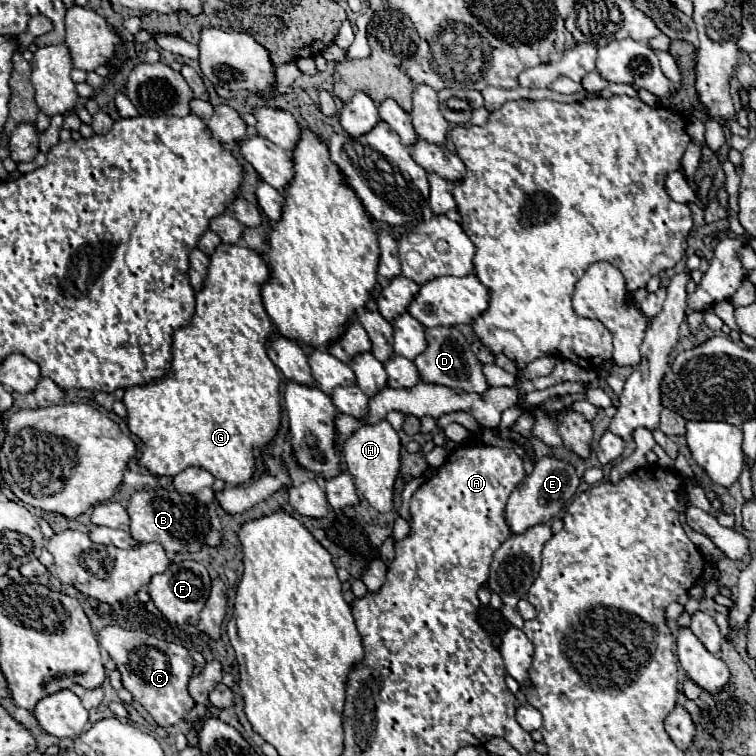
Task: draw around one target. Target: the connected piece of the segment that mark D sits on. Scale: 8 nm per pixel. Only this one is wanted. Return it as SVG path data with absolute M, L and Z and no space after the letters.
M442 326L426 328L426 342L428 348L414 360L422 382L434 382L434 384L458 388L464 392L478 392L478 394L488 390L488 382L478 366L476 356L470 350L470 344L456 328L442 328Z

